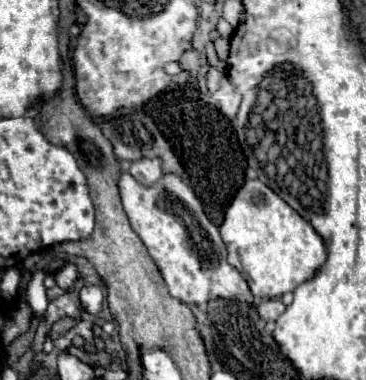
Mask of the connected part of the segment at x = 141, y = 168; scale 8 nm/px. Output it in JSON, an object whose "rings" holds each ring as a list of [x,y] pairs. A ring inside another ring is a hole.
{"rings":[[[140,158],[130,164],[128,170],[140,184],[154,184],[162,176],[162,158]]]}

